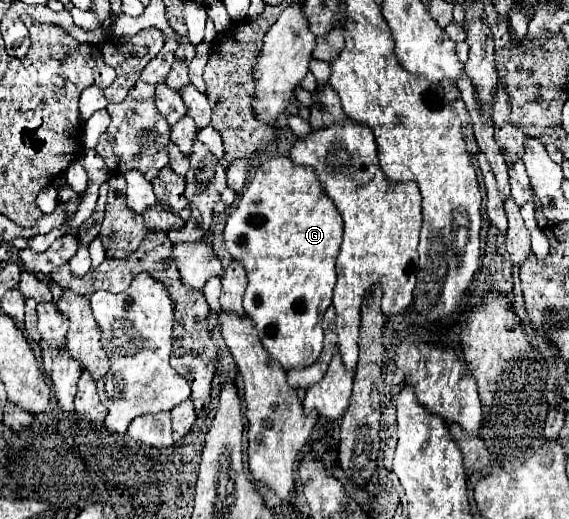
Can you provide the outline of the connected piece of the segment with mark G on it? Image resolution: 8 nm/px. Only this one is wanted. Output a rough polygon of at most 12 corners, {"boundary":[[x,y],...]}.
{"boundary":[[265,160],[225,224],[245,314],[285,370],[323,348],[343,218]]}

